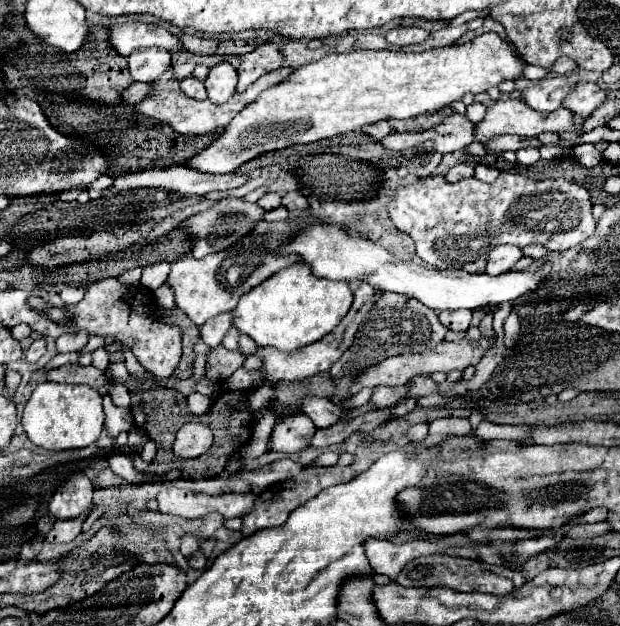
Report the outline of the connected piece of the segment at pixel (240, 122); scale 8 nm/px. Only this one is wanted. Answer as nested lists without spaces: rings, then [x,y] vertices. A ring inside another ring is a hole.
[[[484,33],[484,35],[478,35],[474,37],[472,41],[464,43],[464,45],[452,45],[452,47],[440,47],[440,49],[428,49],[428,51],[422,51],[422,53],[404,53],[404,51],[350,51],[350,53],[334,53],[334,55],[326,55],[322,57],[320,61],[314,61],[314,63],[308,63],[308,65],[302,65],[300,69],[294,71],[294,75],[290,75],[290,79],[286,79],[286,83],[280,83],[278,87],[272,87],[268,91],[262,91],[262,95],[258,95],[258,99],[250,105],[246,105],[232,121],[230,125],[226,127],[226,131],[206,149],[202,151],[200,155],[192,157],[188,161],[188,167],[194,167],[198,171],[204,171],[204,173],[232,173],[238,165],[242,165],[244,161],[260,155],[260,153],[266,153],[266,151],[278,151],[278,149],[286,149],[286,147],[292,147],[292,145],[298,145],[298,143],[312,143],[312,141],[320,141],[320,139],[330,139],[330,137],[336,137],[336,135],[346,135],[346,133],[352,133],[352,131],[358,131],[358,129],[364,129],[372,123],[378,123],[378,121],[386,121],[386,119],[408,119],[408,117],[418,117],[418,115],[426,115],[426,113],[438,113],[438,109],[454,103],[454,101],[460,101],[466,93],[472,93],[472,95],[478,95],[478,93],[486,93],[488,89],[492,87],[498,87],[500,83],[504,81],[518,81],[522,79],[524,75],[524,59],[522,55],[516,51],[516,47],[508,41],[508,39],[502,39],[500,35],[496,33]]]

